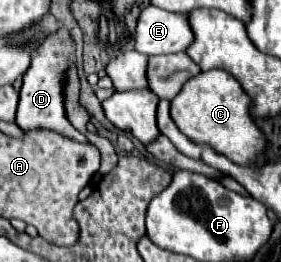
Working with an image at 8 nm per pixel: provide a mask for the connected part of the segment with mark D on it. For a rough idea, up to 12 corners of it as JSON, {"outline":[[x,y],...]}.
{"outline":[[66,27],[24,73],[16,123],[86,141],[68,121],[64,85],[76,67]]}

